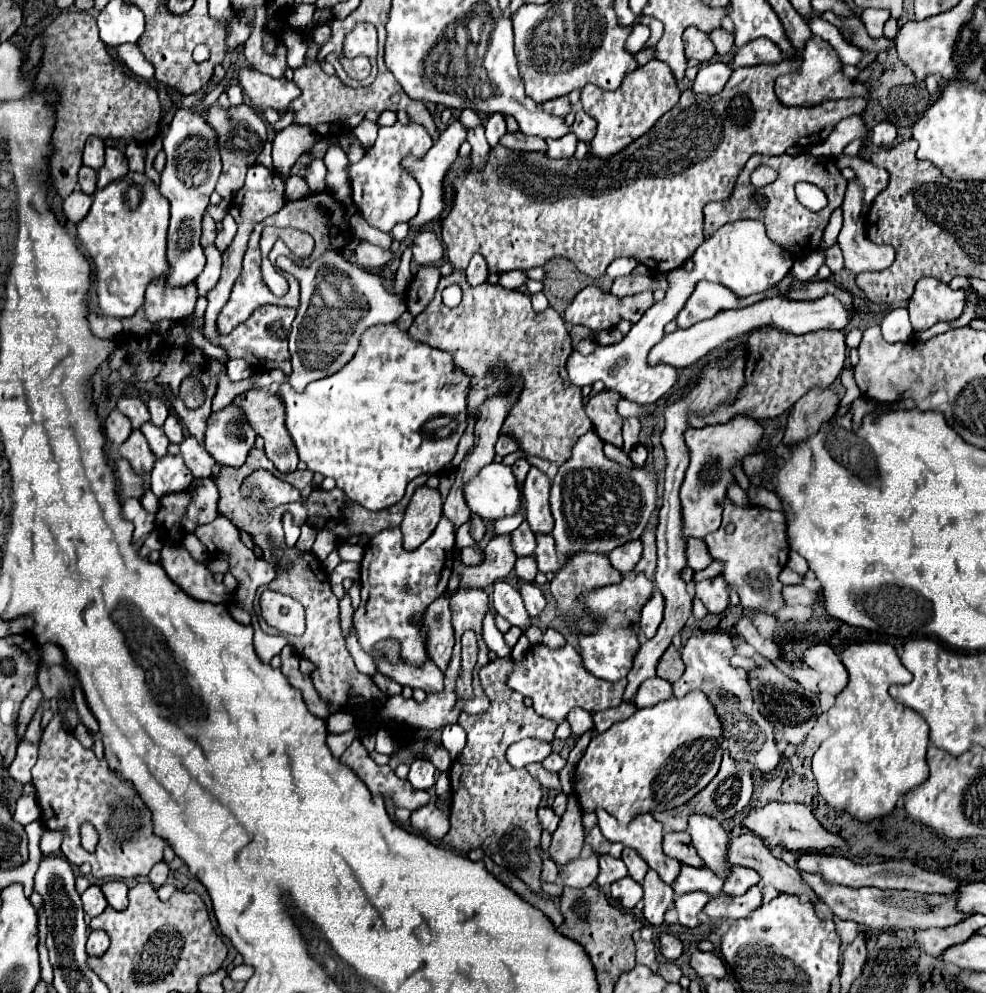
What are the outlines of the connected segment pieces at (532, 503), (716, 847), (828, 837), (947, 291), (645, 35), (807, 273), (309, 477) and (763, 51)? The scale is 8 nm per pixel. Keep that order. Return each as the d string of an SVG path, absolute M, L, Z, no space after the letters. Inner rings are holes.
M531 467L523 485L523 497L525 497L527 521L533 533L551 533L553 529L549 491L551 491L549 477L537 467Z
M697 815L689 821L689 835L693 841L693 847L697 849L699 857L705 861L705 865L727 879L731 875L731 863L727 861L727 849L729 849L729 835L721 827L719 821Z
M769 803L763 809L755 809L743 817L743 825L757 833L761 839L777 837L785 849L791 851L823 851L829 847L845 847L845 839L823 829L823 825L813 817L811 809L799 803Z
M921 279L909 299L909 315L915 331L925 331L939 321L957 319L967 307L967 291L951 289L937 279Z
M635 25L635 31L633 31L633 35L631 35L631 41L627 41L627 47L633 51L633 53L637 53L637 51L641 51L643 47L645 47L645 43L649 41L649 35L651 35L651 31L649 31L649 27L647 25Z
M821 249L812 251L803 259L795 261L789 274L778 284L779 294L783 296L787 292L793 279L799 279L800 281L809 281L813 279L818 269L824 264L825 252Z
M293 471L293 473L287 473L281 479L287 481L287 483L291 483L293 487L297 487L305 497L313 489L313 473L311 471Z
M759 37L735 51L735 59L731 67L737 69L737 67L751 67L761 63L779 63L783 59L785 59L785 53L771 39Z

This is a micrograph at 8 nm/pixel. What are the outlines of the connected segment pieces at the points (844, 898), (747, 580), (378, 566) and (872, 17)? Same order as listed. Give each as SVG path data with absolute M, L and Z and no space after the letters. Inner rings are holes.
M803 873L803 879L815 889L821 903L825 903L835 917L861 923L867 929L891 929L891 927L911 927L911 929L929 929L929 927L949 927L967 915L955 911L955 897L951 895L927 895L917 891L895 891L895 889L875 889L875 887L841 887L821 881L819 875Z
M725 501L723 525L715 533L705 537L709 553L713 559L725 561L723 577L729 587L735 587L739 593L741 605L751 613L767 613L777 617L779 609L785 607L783 601L783 583L779 581L779 573L789 561L789 543L787 543L787 525L785 515L781 511L771 511L767 507L735 507L731 501ZM735 523L735 531L725 533L725 525Z
M445 515L441 517L439 525L435 527L435 531L431 533L431 537L419 545L415 551L407 551L403 549L403 537L399 527L393 529L385 529L379 535L375 535L375 539L371 539L365 547L365 563L361 561L361 605L355 611L355 631L357 631L357 639L359 645L363 647L365 653L369 653L373 659L383 659L383 651L377 651L375 645L379 641L387 641L387 639L397 639L401 645L399 651L399 659L403 663L409 663L413 667L423 667L427 661L431 661L429 651L427 651L427 629L421 621L421 617L425 615L427 607L441 595L445 595L447 591L447 583L451 577L451 561L453 561L453 551L455 547L455 525L453 521L449 521Z
M874 8L865 9L861 16L862 23L872 38L883 36L884 24L889 18L889 11Z

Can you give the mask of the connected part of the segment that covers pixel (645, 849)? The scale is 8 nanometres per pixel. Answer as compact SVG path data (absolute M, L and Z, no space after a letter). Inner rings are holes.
M599 809L597 817L599 817L599 827L609 841L617 841L623 843L625 847L635 849L647 861L647 865L659 873L659 877L667 885L675 883L681 871L681 863L663 853L661 849L663 825L651 813L635 817L631 825L619 825L615 817L609 815L605 809Z

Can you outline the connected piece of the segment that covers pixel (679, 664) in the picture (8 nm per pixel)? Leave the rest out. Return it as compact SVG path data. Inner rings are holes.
M671 645L665 653L663 653L663 659L659 659L659 665L657 665L657 675L675 683L681 675L683 675L683 659L681 659L681 653L677 651L675 645Z

